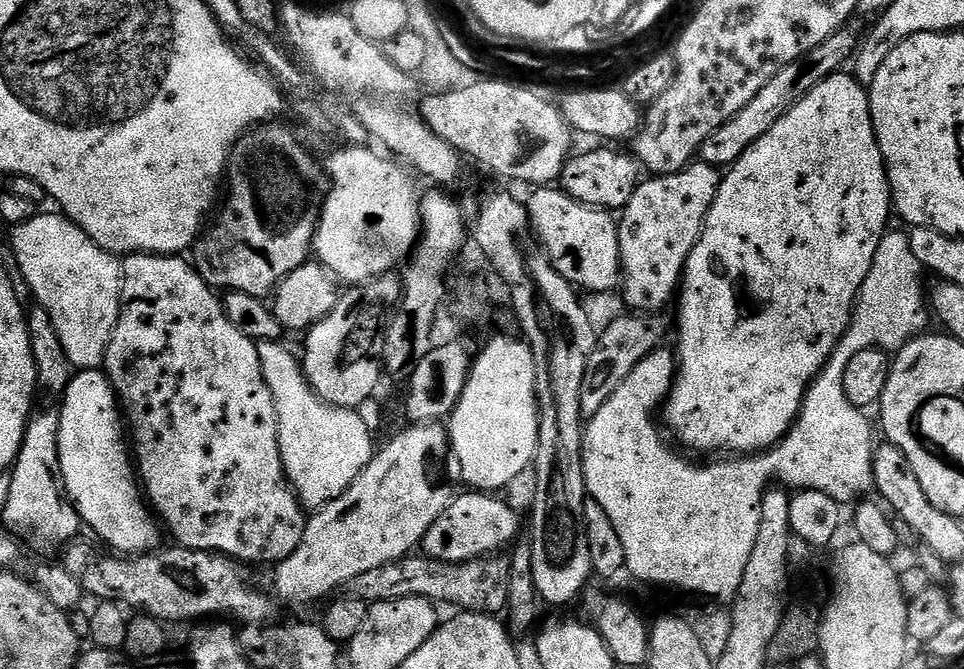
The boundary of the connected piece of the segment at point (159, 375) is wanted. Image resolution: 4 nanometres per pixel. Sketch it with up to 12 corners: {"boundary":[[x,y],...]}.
{"boundary":[[183,255],[122,260],[103,371],[181,548],[308,516],[257,341]]}

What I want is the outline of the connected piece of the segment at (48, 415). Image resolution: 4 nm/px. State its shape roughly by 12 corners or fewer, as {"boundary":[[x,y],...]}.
{"boundary":[[60,413],[29,419],[2,524],[59,549],[82,521],[60,469]]}

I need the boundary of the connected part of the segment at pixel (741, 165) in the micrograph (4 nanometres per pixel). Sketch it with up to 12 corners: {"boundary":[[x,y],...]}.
{"boundary":[[828,76],[723,173],[666,401],[692,448],[783,440],[892,191]]}

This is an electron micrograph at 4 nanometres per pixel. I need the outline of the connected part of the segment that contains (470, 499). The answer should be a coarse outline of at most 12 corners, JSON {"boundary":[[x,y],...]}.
{"boundary":[[479,490],[451,501],[426,548],[496,554],[521,535],[520,516]]}

